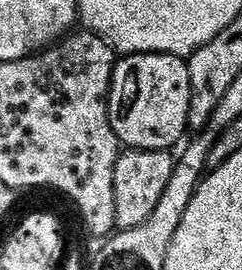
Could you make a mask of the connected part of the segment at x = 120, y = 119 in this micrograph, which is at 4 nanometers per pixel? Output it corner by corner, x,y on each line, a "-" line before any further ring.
128,54
117,59
114,81
110,84
110,123
123,147
132,150
173,151
174,145
187,137
190,77
186,64
187,59
171,54

